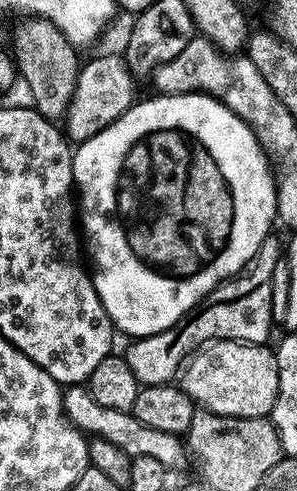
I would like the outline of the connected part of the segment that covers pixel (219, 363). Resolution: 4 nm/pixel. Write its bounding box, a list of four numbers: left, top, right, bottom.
[181,340,279,418]

